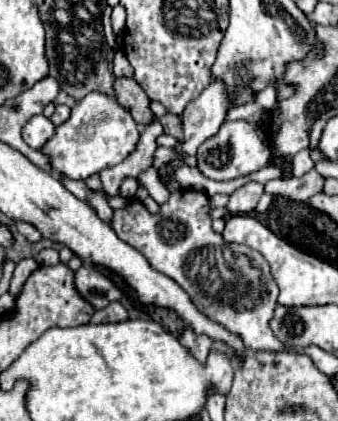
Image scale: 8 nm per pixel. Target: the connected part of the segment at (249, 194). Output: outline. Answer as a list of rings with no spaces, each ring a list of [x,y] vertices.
[[[248,182],[244,186],[240,186],[238,190],[234,190],[230,194],[230,202],[226,204],[226,210],[230,214],[246,214],[252,212],[260,200],[260,196],[264,194],[264,184],[260,182]]]

